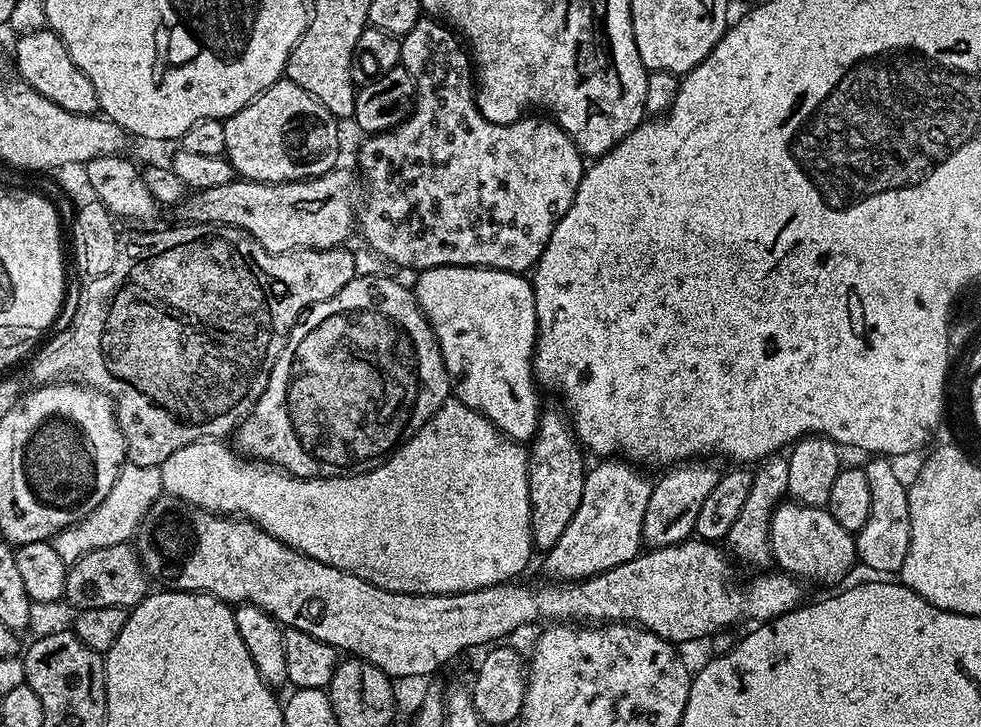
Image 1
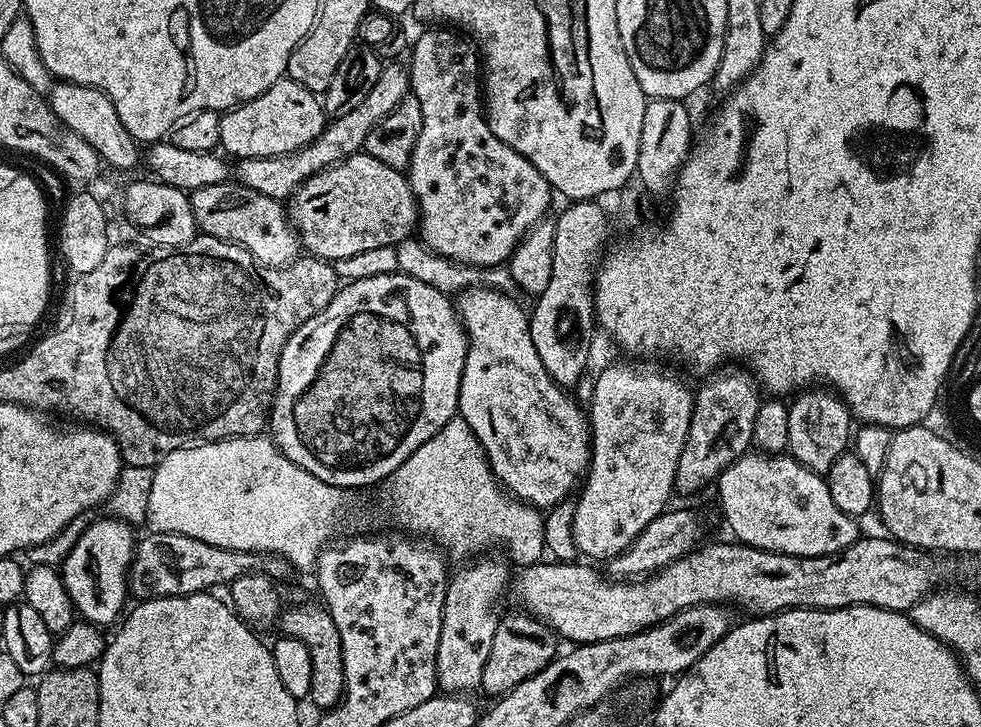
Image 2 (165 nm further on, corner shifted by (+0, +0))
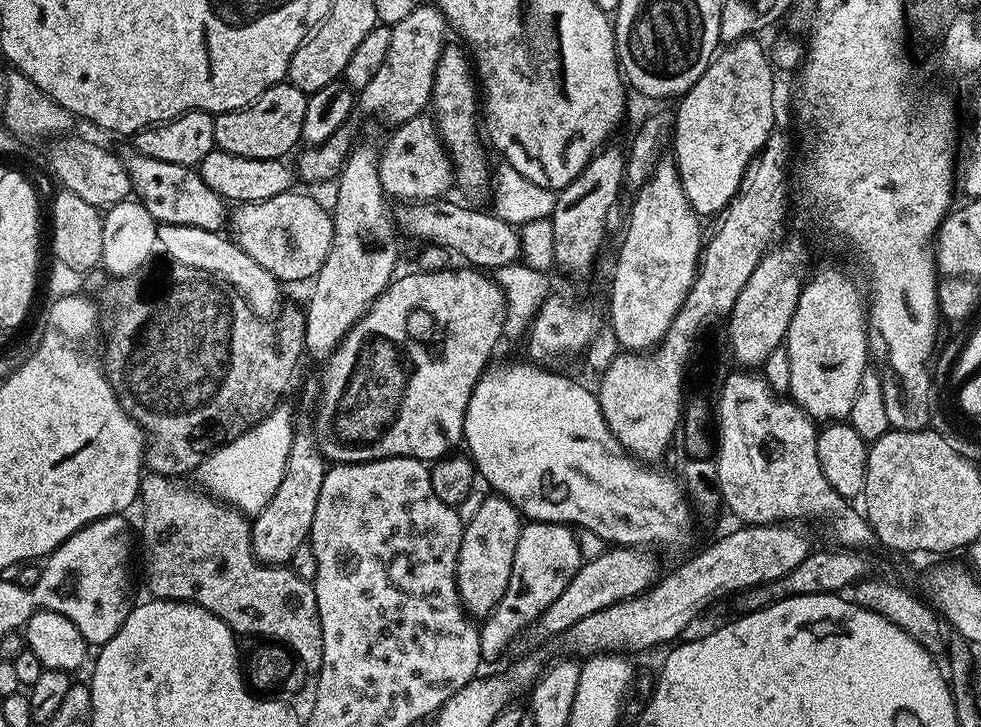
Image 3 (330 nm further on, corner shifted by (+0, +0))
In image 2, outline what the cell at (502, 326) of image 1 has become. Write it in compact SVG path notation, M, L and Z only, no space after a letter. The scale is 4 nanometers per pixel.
M483 286L467 288L455 297L454 303L460 323L464 325L464 330L468 333L468 353L466 354L466 366L462 370L458 415L467 422L470 430L474 430L478 442L488 456L488 465L492 467L492 473L496 475L497 480L504 485L505 489L524 503L531 504L534 508L547 510L555 504L562 503L568 495L571 497L577 491L581 481L585 479L590 463L590 420L585 409L565 389L556 384L554 378L550 378L550 374L546 374L546 366L542 366L542 358L538 358L538 350L534 350L534 338L530 338L529 313L514 297L515 295Z

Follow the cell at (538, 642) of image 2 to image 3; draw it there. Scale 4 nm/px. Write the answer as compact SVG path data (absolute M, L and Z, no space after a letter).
M541 520L525 523L521 527L506 592L502 594L498 606L494 606L491 614L483 617L479 625L481 661L498 659L525 628L536 622L546 606L550 606L550 602L554 602L554 598L566 590L582 563L580 544L575 534L569 525L547 524Z

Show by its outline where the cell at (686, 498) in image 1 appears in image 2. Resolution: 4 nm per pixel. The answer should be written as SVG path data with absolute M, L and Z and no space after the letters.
M728 366L723 370L713 371L705 380L708 381L700 389L698 387L695 389L690 430L682 446L682 458L678 458L675 489L679 493L681 491L684 494L690 494L698 491L710 481L713 483L738 457L743 456L753 447L754 420L762 403L762 395L760 396L762 388L756 377L743 367Z

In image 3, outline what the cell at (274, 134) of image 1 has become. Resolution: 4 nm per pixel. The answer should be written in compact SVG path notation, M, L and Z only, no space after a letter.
M281 82L270 86L253 104L233 112L221 112L214 119L216 147L223 152L238 154L242 158L279 160L295 144L301 143L302 118L306 114L308 96L292 84Z

